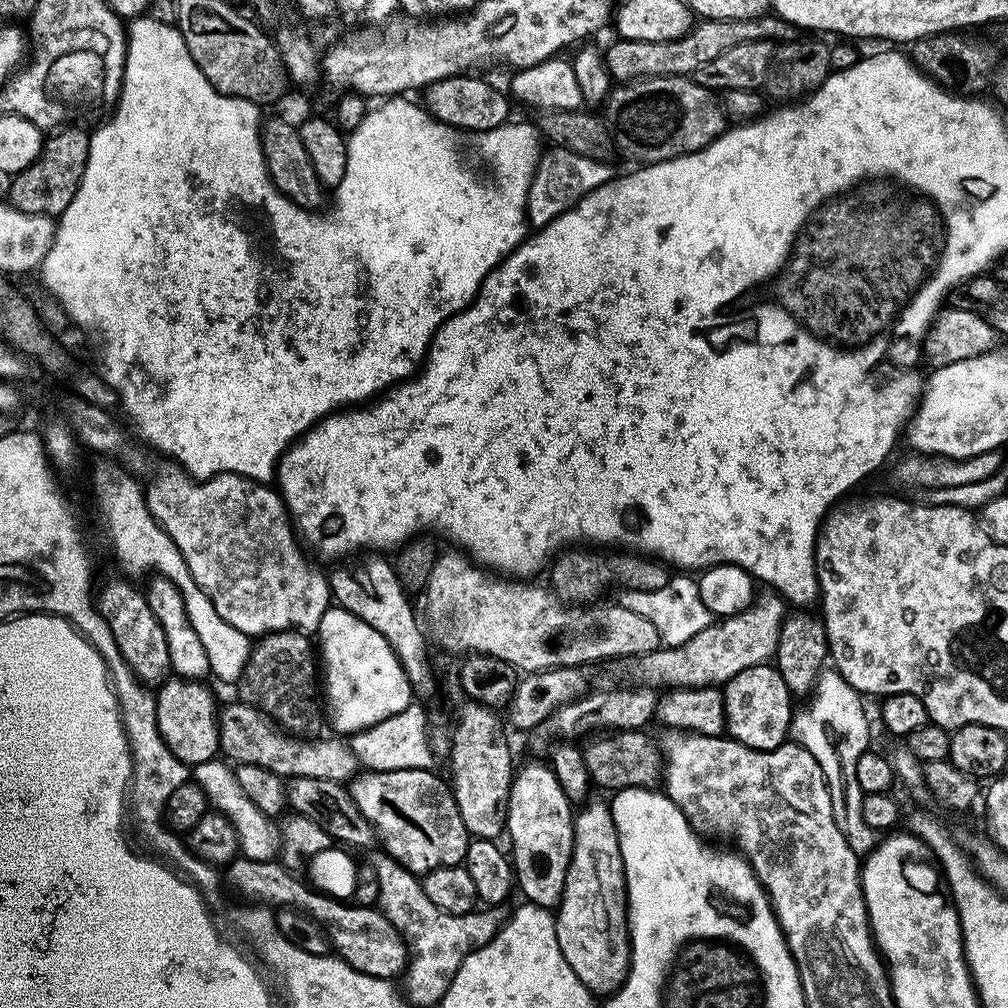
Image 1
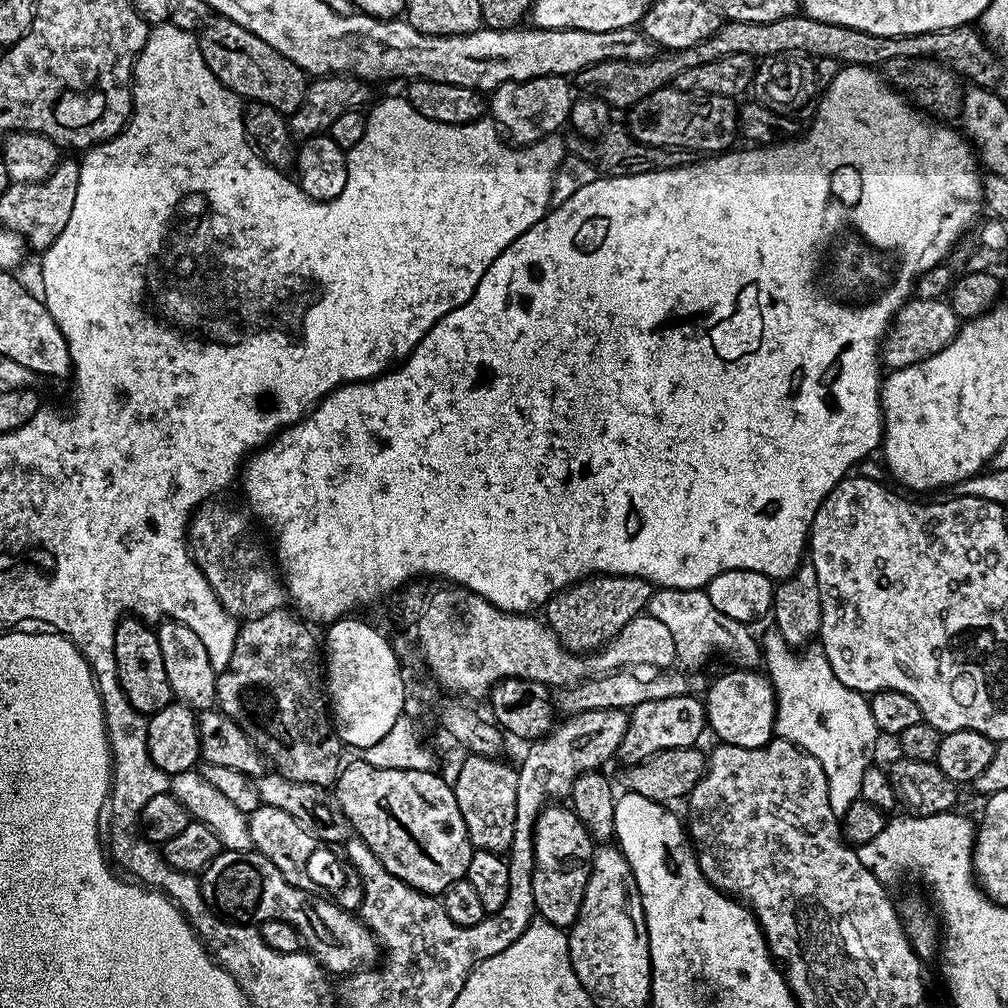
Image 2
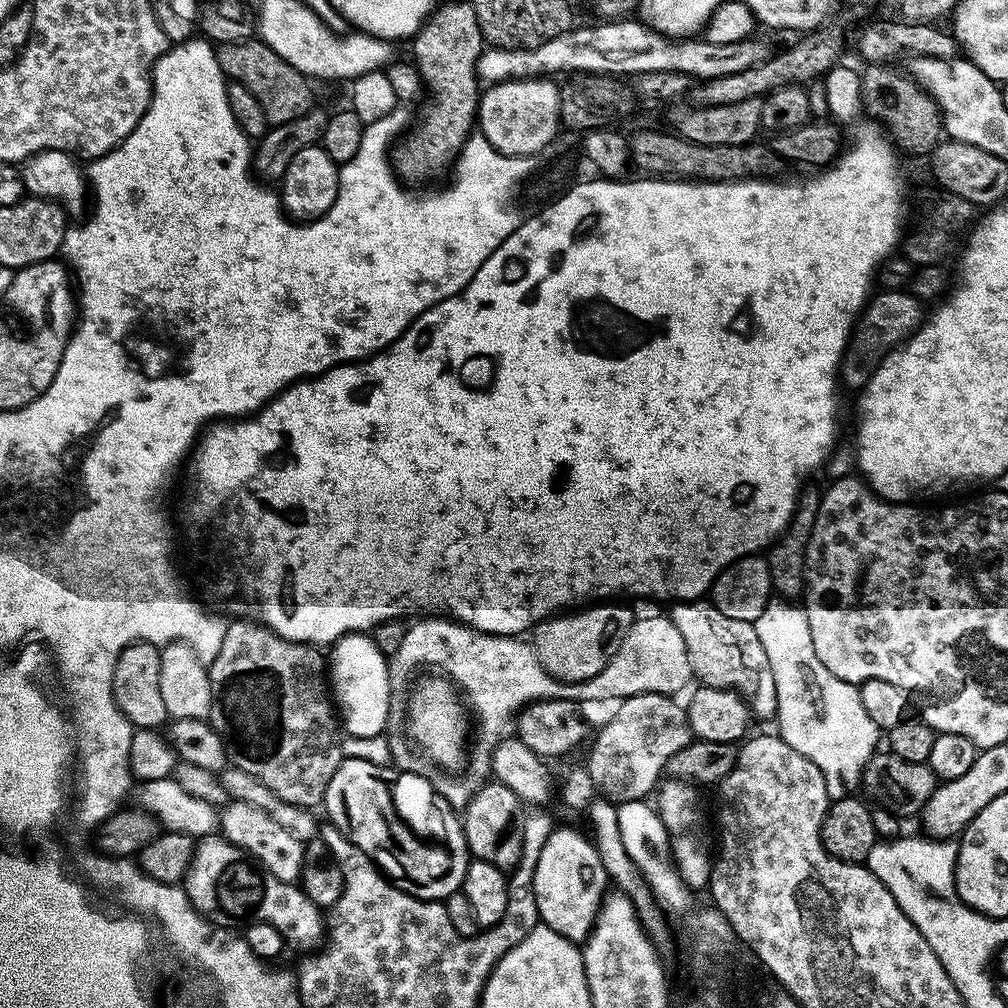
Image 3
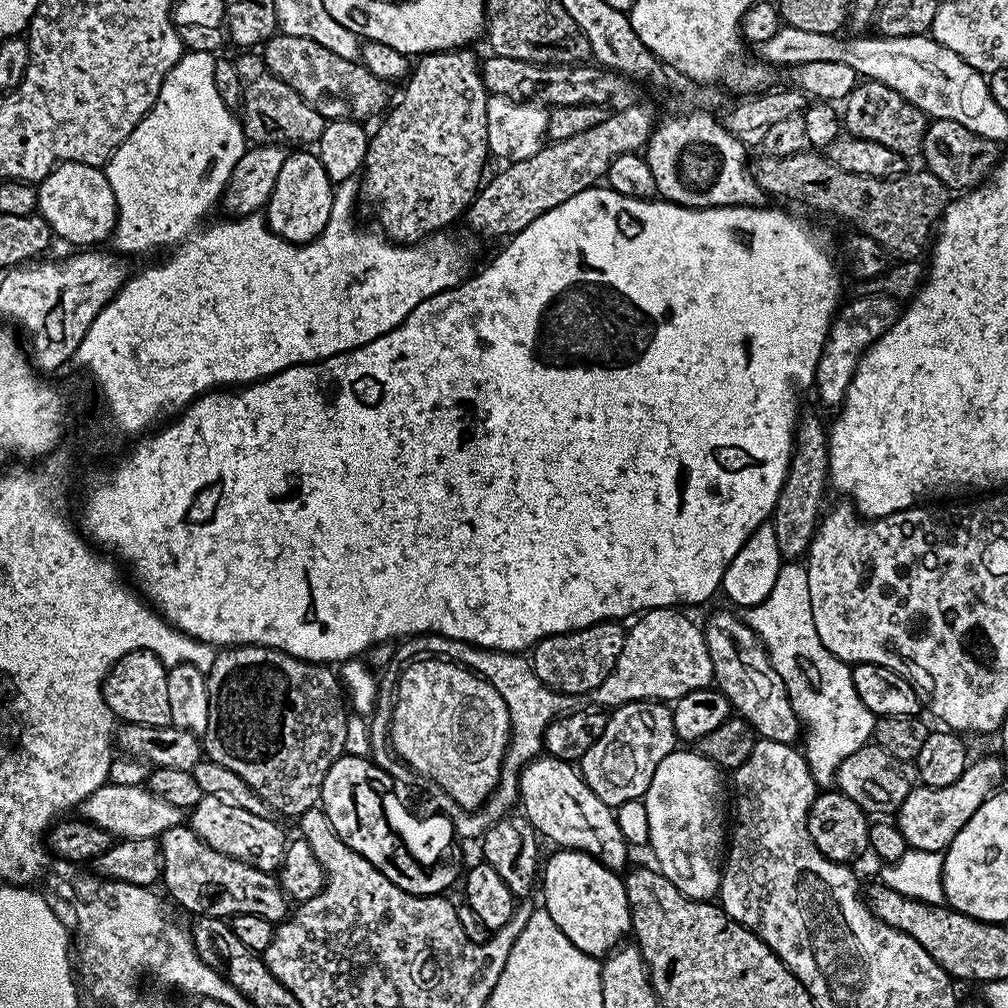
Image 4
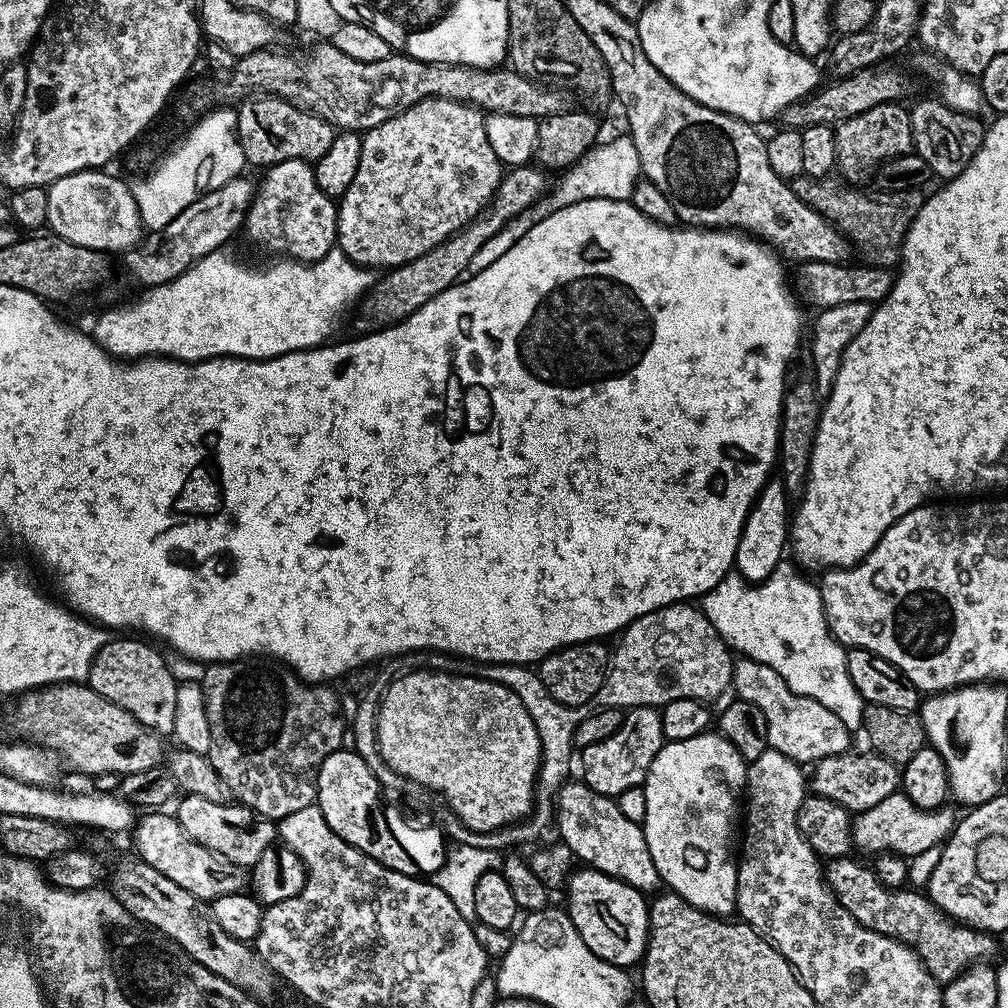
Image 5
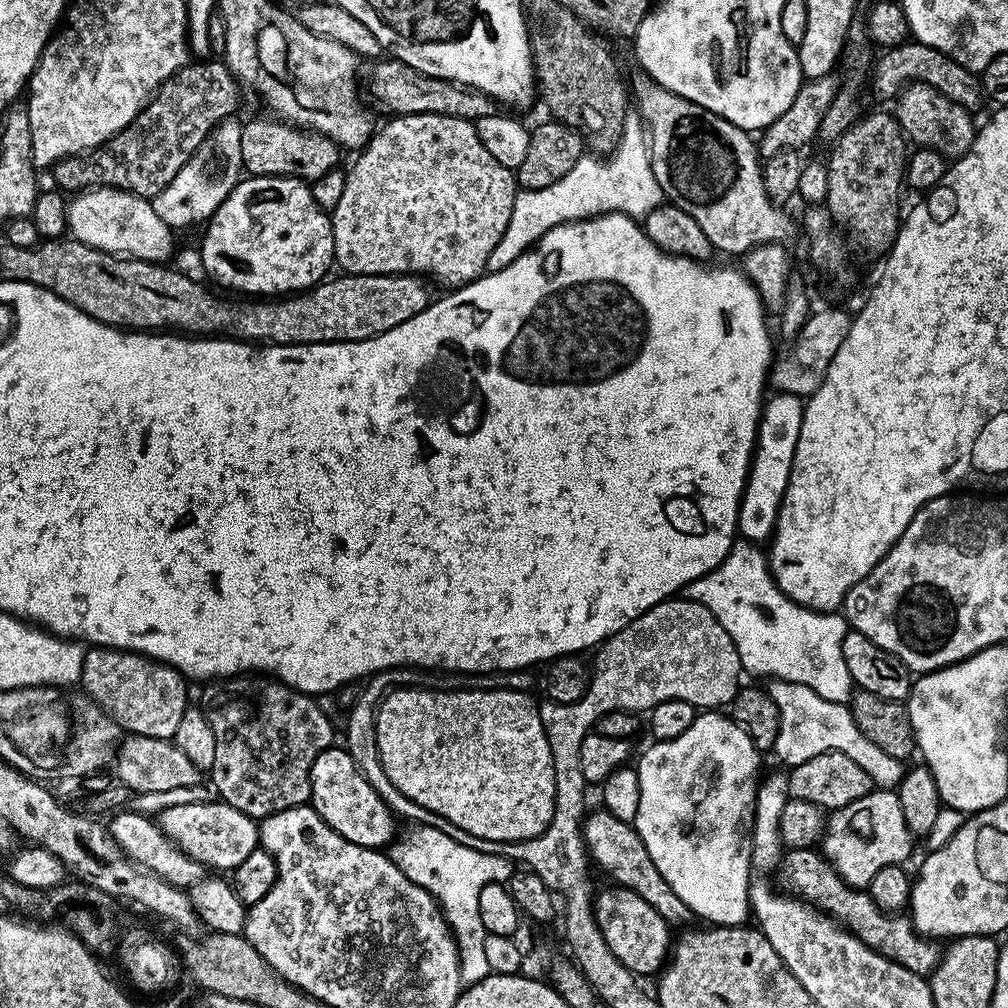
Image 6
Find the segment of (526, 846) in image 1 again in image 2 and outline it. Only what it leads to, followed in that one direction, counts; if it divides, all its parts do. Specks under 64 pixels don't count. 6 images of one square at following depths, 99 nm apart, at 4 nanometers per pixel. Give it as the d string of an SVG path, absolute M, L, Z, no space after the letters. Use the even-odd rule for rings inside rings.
M545 807L536 822L533 838L534 902L539 919L568 930L580 912L582 894L586 890L588 870L592 863L594 841L583 822L572 813L571 807L552 807Z

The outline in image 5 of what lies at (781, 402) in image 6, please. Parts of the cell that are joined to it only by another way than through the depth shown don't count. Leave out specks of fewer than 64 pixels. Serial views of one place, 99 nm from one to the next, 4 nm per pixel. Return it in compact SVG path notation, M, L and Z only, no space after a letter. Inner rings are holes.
M779 478L769 479L764 488L752 502L752 508L740 531L736 547L735 571L749 582L759 582L767 578L785 559L786 545L790 540L790 504L789 493L784 491L784 481Z

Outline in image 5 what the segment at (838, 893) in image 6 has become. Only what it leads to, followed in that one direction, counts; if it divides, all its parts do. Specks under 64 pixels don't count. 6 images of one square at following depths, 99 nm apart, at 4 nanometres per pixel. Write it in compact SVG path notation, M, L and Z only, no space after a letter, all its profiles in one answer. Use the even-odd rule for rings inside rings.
M851 855L834 856L827 861L824 868L824 879L827 880L829 888L838 898L846 910L866 930L874 930L874 934L882 934L886 938L896 940L899 944L905 944L913 954L923 962L925 970L936 979L937 984L943 986L954 982L958 974L962 974L972 964L991 961L996 952L997 937L990 932L983 932L980 928L972 928L969 924L962 924L952 916L947 916L940 907L933 902L923 891L912 886L903 888L887 888L878 882L875 871L858 861L852 860Z

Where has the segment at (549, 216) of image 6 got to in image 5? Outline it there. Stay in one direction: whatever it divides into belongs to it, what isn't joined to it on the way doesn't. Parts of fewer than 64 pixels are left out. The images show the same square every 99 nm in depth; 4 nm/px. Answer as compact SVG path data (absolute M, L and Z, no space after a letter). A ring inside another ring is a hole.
M621 134L617 140L612 140L609 144L604 143L597 143L591 152L588 152L581 160L576 161L568 168L561 175L564 177L557 184L555 181L547 195L537 200L527 212L523 212L522 215L511 220L501 232L494 234L494 238L490 238L490 242L482 242L478 254L474 254L474 258L470 258L468 272L481 272L486 270L486 266L498 262L498 258L502 258L506 254L506 250L510 250L510 246L514 246L514 242L518 242L518 238L522 238L526 234L526 230L530 230L534 224L542 218L546 218L551 212L557 212L559 208L594 198L628 200L637 181L642 176L638 150L634 146L632 137L627 134Z

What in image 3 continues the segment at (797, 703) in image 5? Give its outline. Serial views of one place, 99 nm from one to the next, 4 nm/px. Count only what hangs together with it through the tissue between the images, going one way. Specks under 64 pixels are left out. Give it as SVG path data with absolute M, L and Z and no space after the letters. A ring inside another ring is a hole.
M676 602L671 608L674 626L678 626L682 642L686 642L686 654L690 654L693 677L709 688L730 688L739 692L748 701L755 719L757 716L771 721L776 714L774 670L770 670L770 658L766 650L762 650L762 642L758 642L755 623L726 618L726 614L710 602Z

